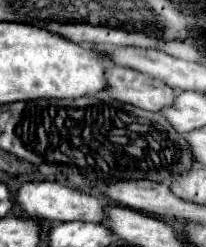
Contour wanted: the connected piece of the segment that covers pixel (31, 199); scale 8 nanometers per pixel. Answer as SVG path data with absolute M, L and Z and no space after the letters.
M26 182L22 184L22 188L16 192L16 200L18 204L24 208L24 212L30 218L36 220L60 220L60 222L68 222L68 220L84 220L84 222L106 222L106 204L102 198L96 198L88 192L82 190L72 190L64 184L58 182Z

